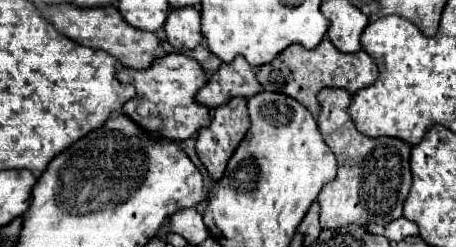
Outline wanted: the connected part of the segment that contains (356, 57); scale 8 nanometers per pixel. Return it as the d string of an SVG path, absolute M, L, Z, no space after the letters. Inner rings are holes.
M324 39L316 49L308 51L302 45L286 47L272 63L266 63L256 71L256 79L262 85L262 91L284 93L298 103L302 103L314 117L318 117L320 103L316 99L318 91L324 87L340 87L346 89L350 95L356 91L370 87L378 77L378 67L366 51L358 53L340 53L328 39Z

